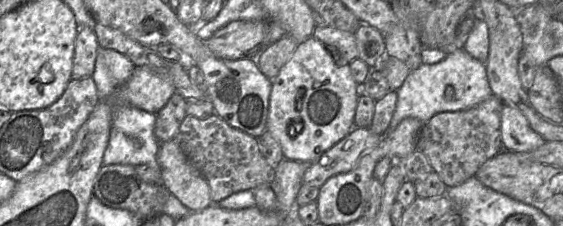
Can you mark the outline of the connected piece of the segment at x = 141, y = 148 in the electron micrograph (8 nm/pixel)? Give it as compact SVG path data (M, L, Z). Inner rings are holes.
M133 106L116 110L103 165L155 162L160 143L154 133L156 114Z

